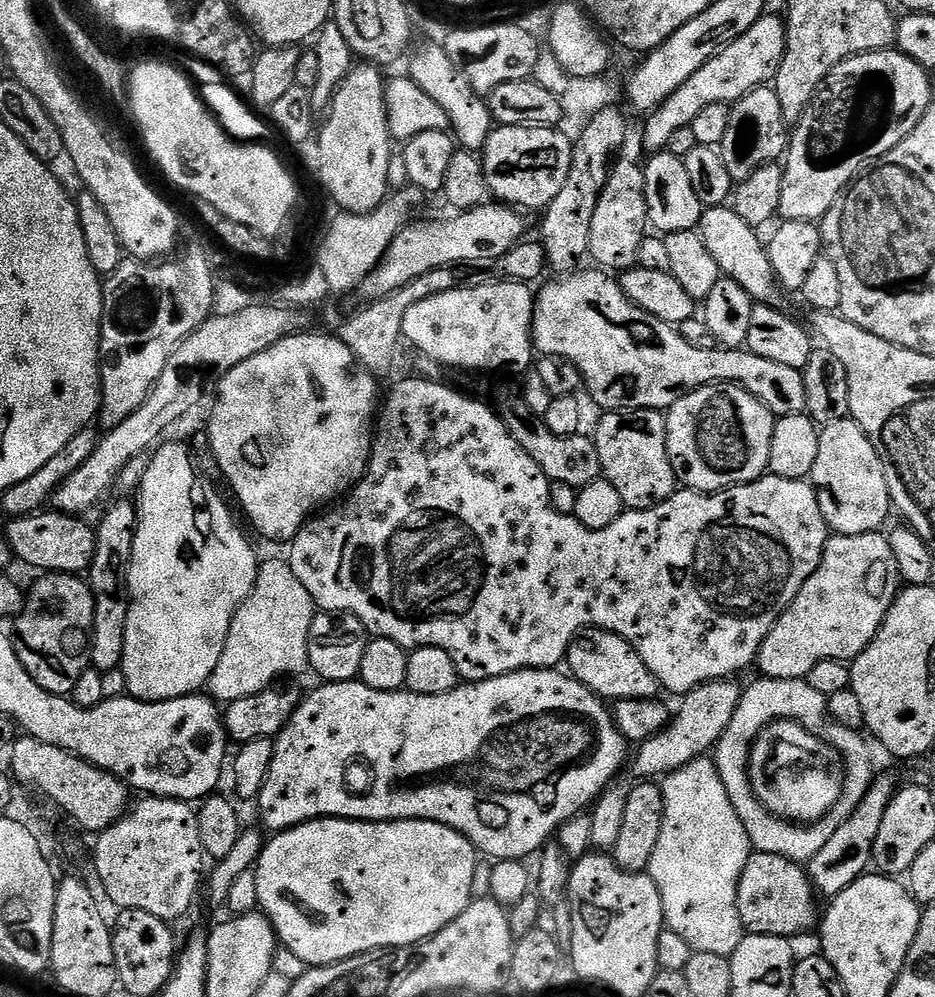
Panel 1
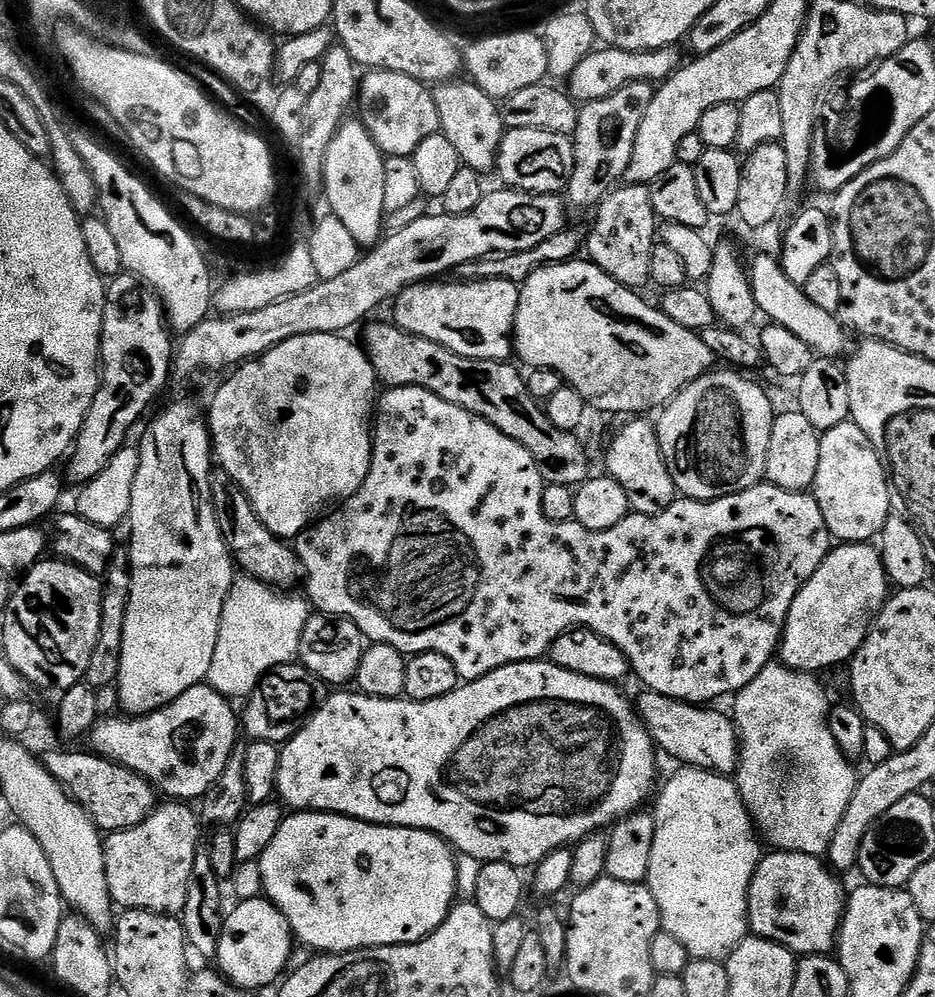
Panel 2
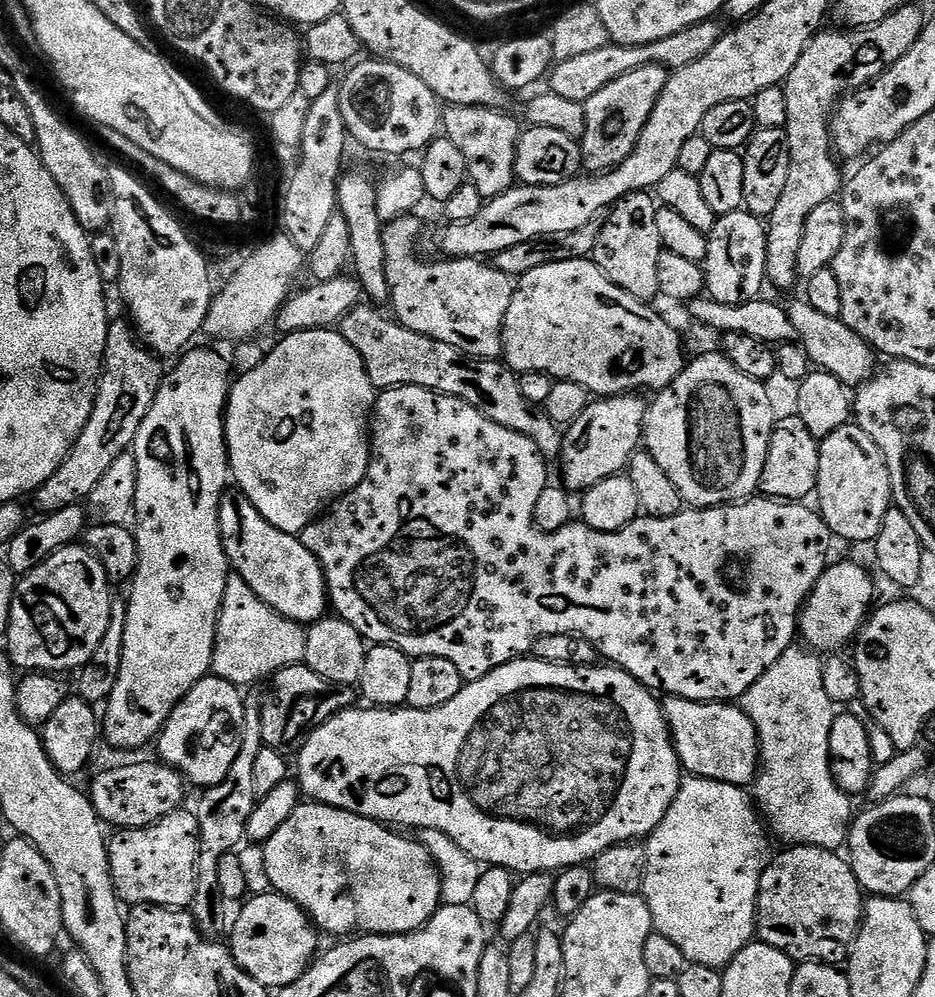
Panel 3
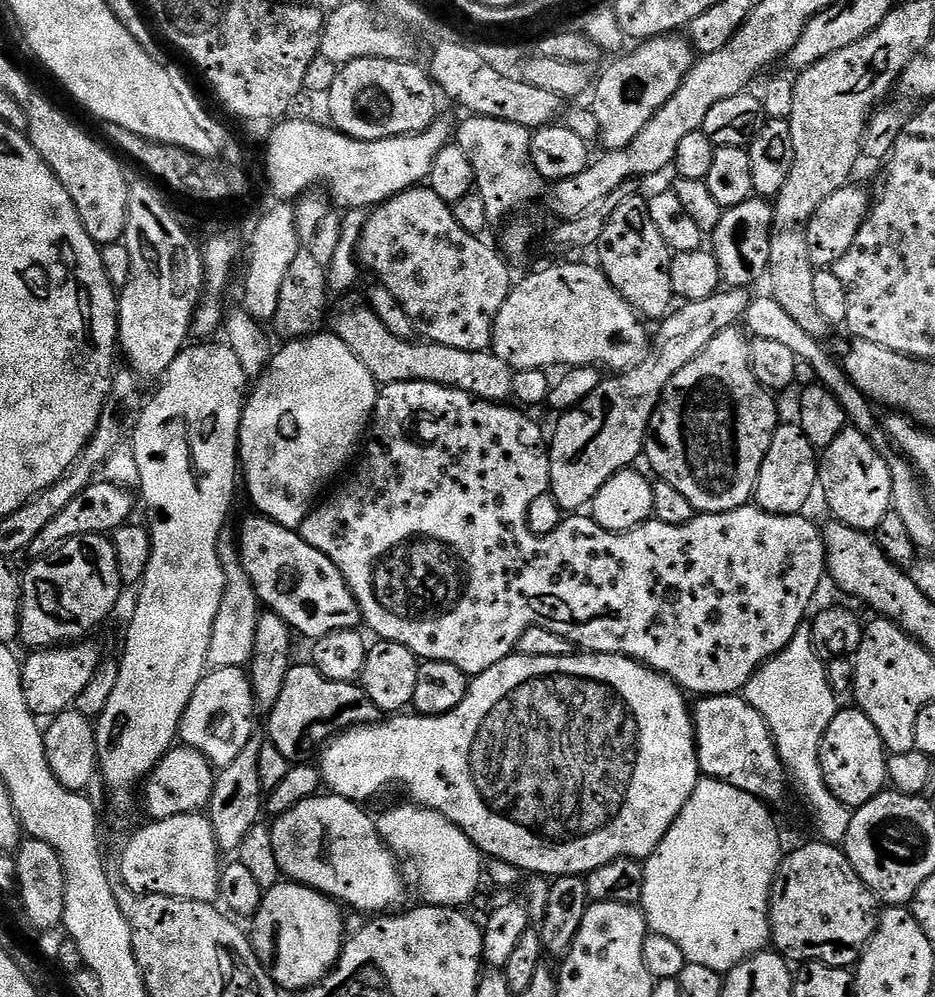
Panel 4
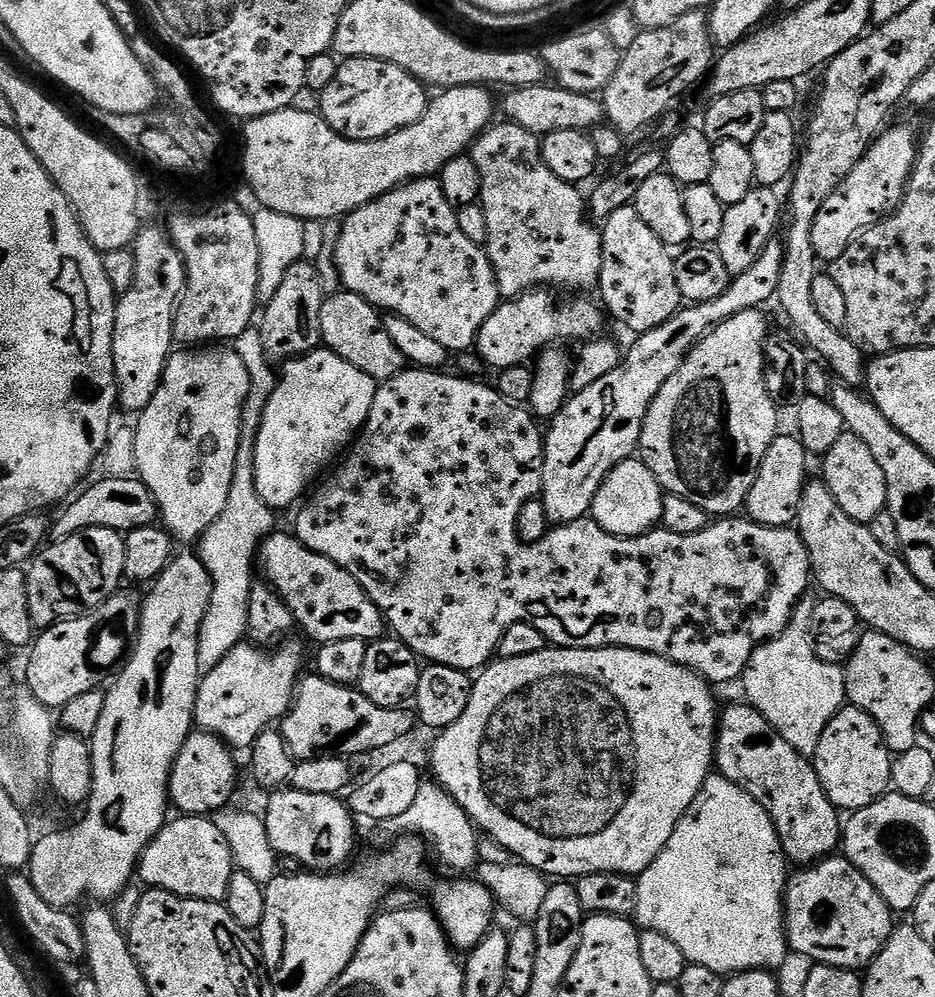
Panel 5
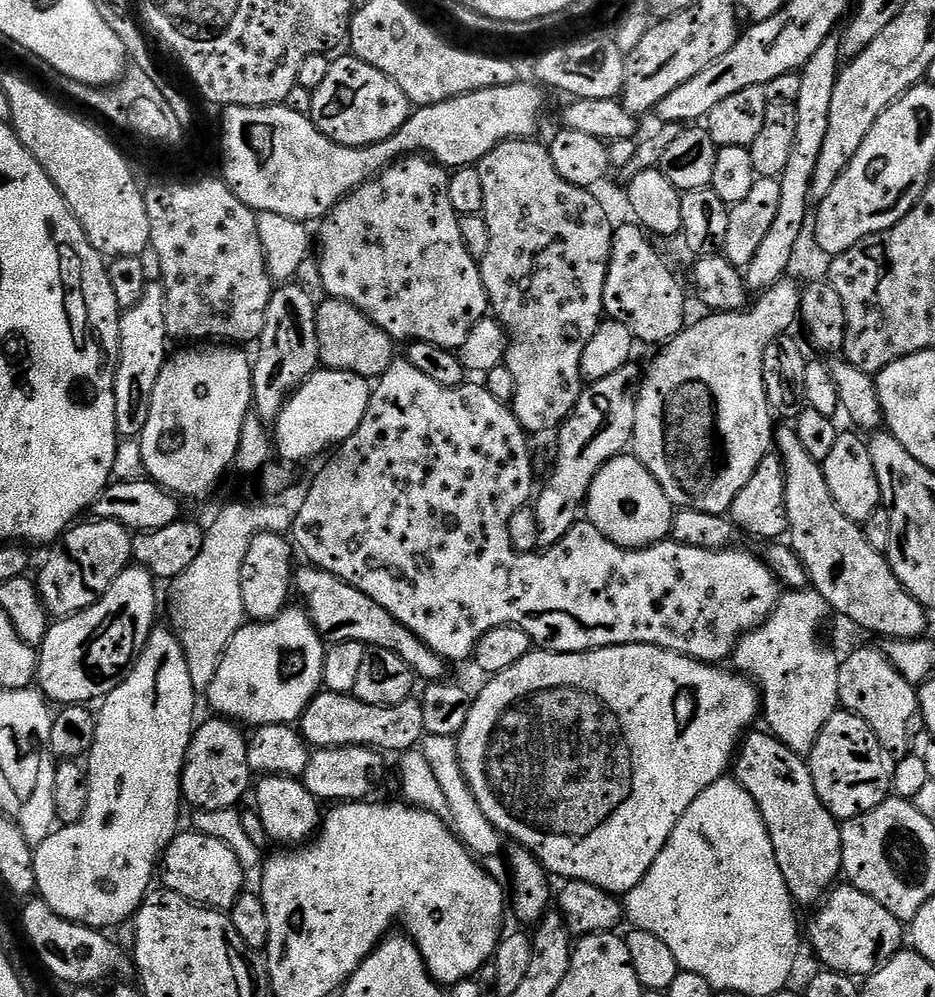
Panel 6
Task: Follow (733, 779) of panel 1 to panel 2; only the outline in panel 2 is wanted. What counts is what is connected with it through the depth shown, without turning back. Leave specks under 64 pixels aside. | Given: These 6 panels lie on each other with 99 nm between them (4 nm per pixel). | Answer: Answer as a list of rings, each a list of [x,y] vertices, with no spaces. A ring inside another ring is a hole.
[[[779,662],[767,664],[762,670],[762,674],[758,674],[758,678],[754,678],[754,682],[750,682],[740,692],[735,693],[736,705],[730,708],[730,712],[734,717],[738,733],[738,763],[734,773],[736,788],[740,791],[740,797],[746,810],[752,816],[752,823],[756,825],[757,833],[767,843],[769,840],[773,849],[781,852],[801,852],[823,857],[830,846],[830,838],[834,838],[834,830],[838,830],[838,822],[842,822],[842,814],[846,814],[846,806],[850,806],[850,798],[854,798],[858,772],[852,769],[853,761],[844,755],[838,742],[834,742],[834,734],[830,734],[830,726],[828,725],[830,703],[828,704],[828,696],[824,693],[823,686],[816,680],[819,679],[810,672],[799,672],[793,668],[787,668],[786,665]]]

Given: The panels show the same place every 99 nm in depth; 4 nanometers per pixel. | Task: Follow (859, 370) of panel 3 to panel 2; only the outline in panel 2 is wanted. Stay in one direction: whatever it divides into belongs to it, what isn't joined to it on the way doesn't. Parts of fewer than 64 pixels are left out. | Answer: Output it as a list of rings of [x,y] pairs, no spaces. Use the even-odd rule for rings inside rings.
[[[775,255],[754,257],[752,264],[750,260],[747,265],[746,271],[750,286],[754,290],[754,302],[759,315],[765,316],[763,318],[765,321],[786,326],[786,330],[802,338],[802,342],[806,342],[806,346],[810,346],[810,350],[817,357],[840,358],[840,355],[841,357],[845,355],[844,347],[847,346],[850,336],[844,325],[833,313],[814,306],[814,302],[806,298],[803,287],[790,282],[790,278],[786,278],[779,259]]]

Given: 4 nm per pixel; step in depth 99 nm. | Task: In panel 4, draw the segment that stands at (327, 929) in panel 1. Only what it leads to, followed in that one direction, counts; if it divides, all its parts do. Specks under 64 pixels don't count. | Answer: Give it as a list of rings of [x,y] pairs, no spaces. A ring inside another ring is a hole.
[[[317,794],[309,800],[298,802],[298,806],[286,810],[286,814],[275,817],[270,827],[280,871],[289,881],[321,892],[353,913],[388,914],[403,909],[409,903],[408,888],[396,865],[397,857],[379,836],[375,819],[371,815],[368,817],[360,808],[363,807],[354,800],[331,794]]]

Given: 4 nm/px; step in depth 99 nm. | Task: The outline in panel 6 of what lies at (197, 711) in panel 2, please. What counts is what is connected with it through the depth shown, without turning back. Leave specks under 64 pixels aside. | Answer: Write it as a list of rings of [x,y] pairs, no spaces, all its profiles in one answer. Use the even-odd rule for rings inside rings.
[[[289,606],[278,618],[261,624],[245,623],[234,638],[230,638],[218,674],[208,687],[206,699],[212,703],[216,711],[213,713],[244,726],[295,725],[306,706],[321,691],[325,647],[311,617],[300,606]]]

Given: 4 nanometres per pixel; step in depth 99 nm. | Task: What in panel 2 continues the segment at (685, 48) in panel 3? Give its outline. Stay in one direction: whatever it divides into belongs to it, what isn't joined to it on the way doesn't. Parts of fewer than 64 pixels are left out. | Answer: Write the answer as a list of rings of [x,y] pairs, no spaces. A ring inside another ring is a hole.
[[[607,46],[597,47],[578,62],[573,72],[566,79],[566,91],[577,105],[583,106],[598,98],[610,98],[622,86],[634,82],[663,82],[669,80],[682,66],[679,47],[659,48],[658,50],[618,50]]]

